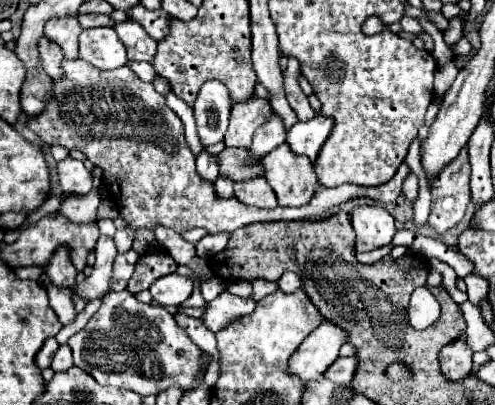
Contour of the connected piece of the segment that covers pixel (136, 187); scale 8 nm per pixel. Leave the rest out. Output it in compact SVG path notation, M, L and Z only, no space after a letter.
M82 59L62 61L64 75L54 81L52 97L40 115L28 119L28 127L46 143L62 145L66 149L82 151L102 171L104 187L114 199L120 217L128 223L128 231L116 233L114 243L118 253L132 247L134 231L154 231L156 225L184 233L192 227L204 227L208 233L228 231L256 223L256 221L296 221L324 219L334 207L356 199L370 197L374 201L392 203L402 193L402 181L410 173L406 163L400 165L398 173L380 187L340 185L334 189L318 187L304 207L276 207L276 209L254 209L232 199L218 199L214 185L198 177L194 155L184 139L184 125L174 111L166 107L164 95L160 95L152 83L144 83L130 67L118 67L102 71Z

